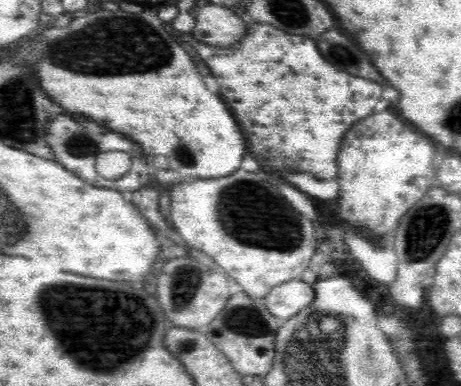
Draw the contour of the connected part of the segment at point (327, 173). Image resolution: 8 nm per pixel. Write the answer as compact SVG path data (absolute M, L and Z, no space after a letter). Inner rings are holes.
M164 22L166 30L176 36L182 45L187 44L193 48L212 70L220 86L220 96L232 110L242 132L250 134L246 136L248 146L260 156L260 160L264 160L266 166L270 166L272 154L272 170L276 172L286 174L286 168L292 168L298 172L308 172L320 180L332 180L336 176L336 154L341 138L355 122L376 112L374 106L382 98L382 86L378 82L336 70L320 56L314 40L288 34L270 23L245 23L244 36L227 47L204 45L203 42L193 40L190 32L180 33L170 24Z

